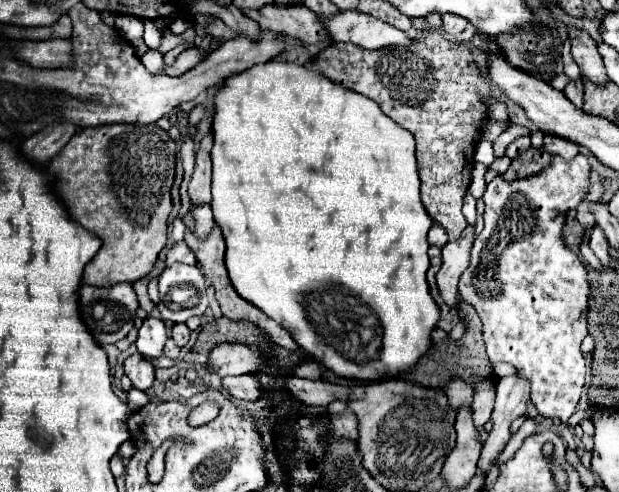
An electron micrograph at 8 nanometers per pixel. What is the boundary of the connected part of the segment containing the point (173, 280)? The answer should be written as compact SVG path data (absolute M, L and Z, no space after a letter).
M187 264L165 268L159 278L159 298L161 302L157 308L161 320L187 322L193 316L203 316L209 306L203 272L197 266Z

